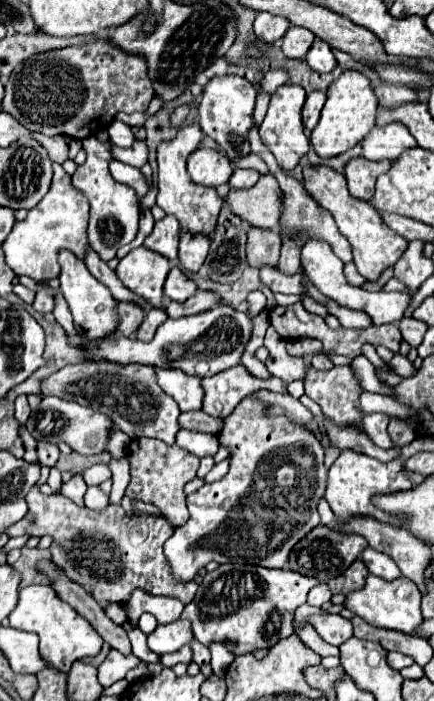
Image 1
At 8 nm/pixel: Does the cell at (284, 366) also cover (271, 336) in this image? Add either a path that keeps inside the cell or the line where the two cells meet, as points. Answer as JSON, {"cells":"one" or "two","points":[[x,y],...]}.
{"cells":"one","points":[[278,353]]}

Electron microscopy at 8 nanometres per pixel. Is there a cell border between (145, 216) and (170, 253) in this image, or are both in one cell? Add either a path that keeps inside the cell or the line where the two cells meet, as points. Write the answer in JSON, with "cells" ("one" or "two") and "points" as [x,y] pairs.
{"cells":"two","points":[[143,246],[146,237],[148,237],[148,235],[153,231],[155,222]]}

